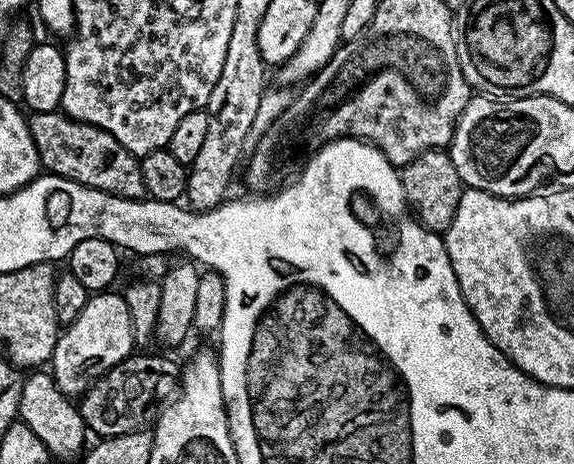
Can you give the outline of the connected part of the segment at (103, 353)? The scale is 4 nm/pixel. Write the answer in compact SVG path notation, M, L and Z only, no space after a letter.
M117 290L98 292L90 295L79 318L64 325L58 335L51 361L51 375L64 396L77 398L89 389L90 382L134 355L134 352L131 314L127 314L124 295Z

